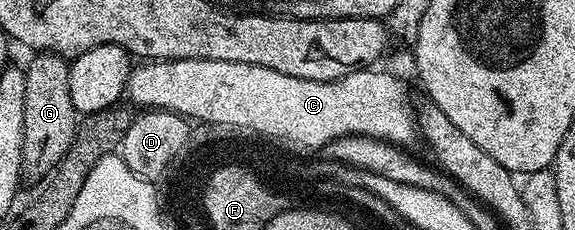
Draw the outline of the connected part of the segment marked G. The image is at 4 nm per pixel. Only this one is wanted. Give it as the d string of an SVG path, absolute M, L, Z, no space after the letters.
M39 53L31 64L26 64L25 77L25 137L23 138L23 170L42 180L50 176L65 157L75 136L77 112L73 97L69 97L68 60L54 53Z

